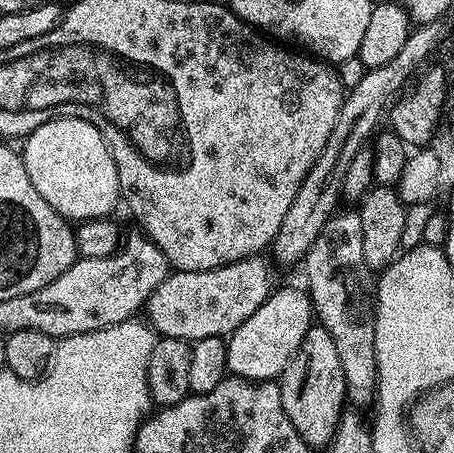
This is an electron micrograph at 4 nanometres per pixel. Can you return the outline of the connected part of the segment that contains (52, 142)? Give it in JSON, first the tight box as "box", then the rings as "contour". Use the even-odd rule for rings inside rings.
{"box":[21,117,121,223],"contour":[[[57,117],[53,121],[35,126],[32,133],[26,134],[24,141],[27,142],[24,143],[23,149],[21,148],[21,156],[29,183],[33,183],[37,195],[41,195],[41,199],[45,199],[45,203],[49,203],[53,211],[57,211],[71,223],[92,221],[95,217],[111,215],[115,204],[121,201],[121,190],[117,179],[117,167],[97,127],[76,117]]]}

